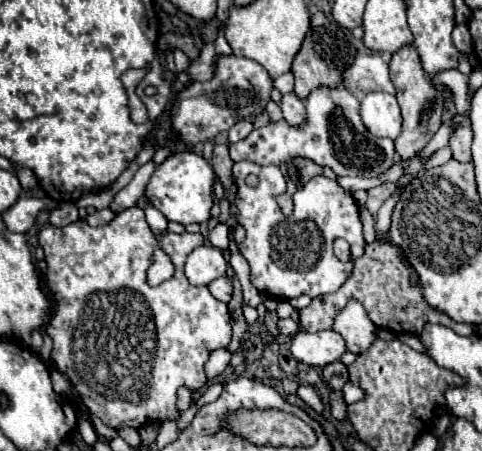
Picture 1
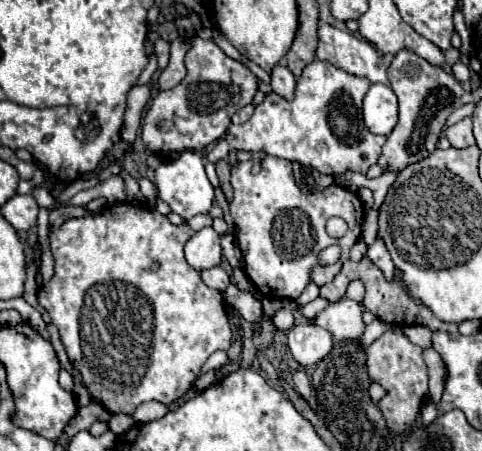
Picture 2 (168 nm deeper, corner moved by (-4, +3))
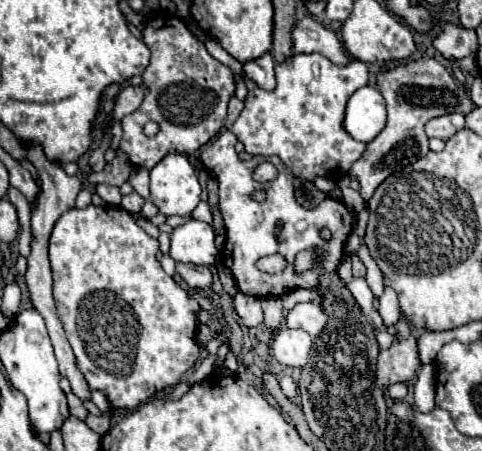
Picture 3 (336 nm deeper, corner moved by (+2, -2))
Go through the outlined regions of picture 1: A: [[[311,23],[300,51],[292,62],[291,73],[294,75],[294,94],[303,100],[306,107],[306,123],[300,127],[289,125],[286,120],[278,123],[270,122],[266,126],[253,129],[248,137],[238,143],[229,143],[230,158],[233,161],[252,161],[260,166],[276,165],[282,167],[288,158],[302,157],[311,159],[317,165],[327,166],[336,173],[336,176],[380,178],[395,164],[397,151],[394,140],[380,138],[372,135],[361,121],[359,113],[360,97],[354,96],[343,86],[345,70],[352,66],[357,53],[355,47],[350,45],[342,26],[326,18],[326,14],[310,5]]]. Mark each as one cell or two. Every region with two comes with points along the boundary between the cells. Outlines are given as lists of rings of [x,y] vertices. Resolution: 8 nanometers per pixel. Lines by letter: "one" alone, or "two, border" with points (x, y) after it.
A: two, border (342, 86), (330, 88), (320, 85), (303, 100)

